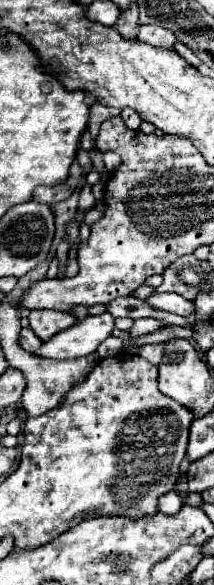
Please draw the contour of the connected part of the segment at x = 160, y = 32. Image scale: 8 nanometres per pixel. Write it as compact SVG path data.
M142 25L140 27L140 33L138 33L138 41L150 43L150 45L160 47L160 49L174 49L176 37L174 37L172 31L164 29L164 27L158 27L158 25Z

